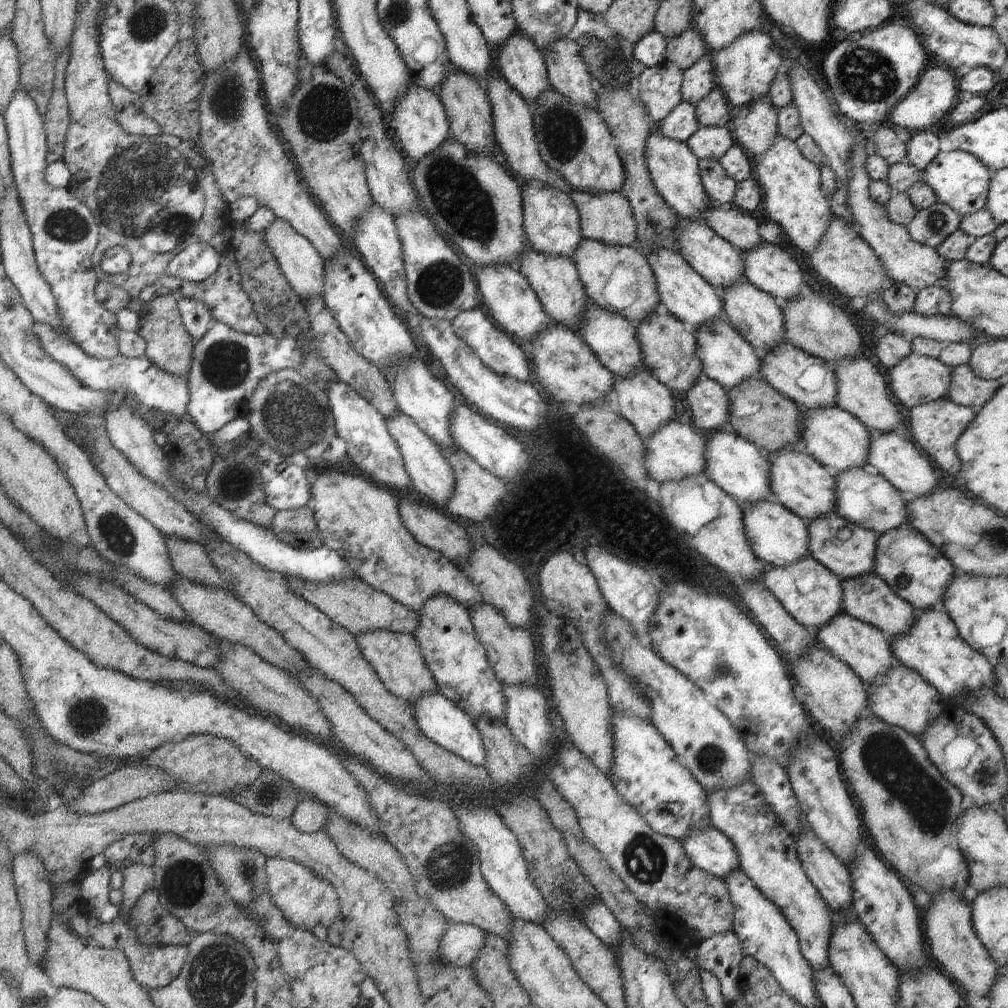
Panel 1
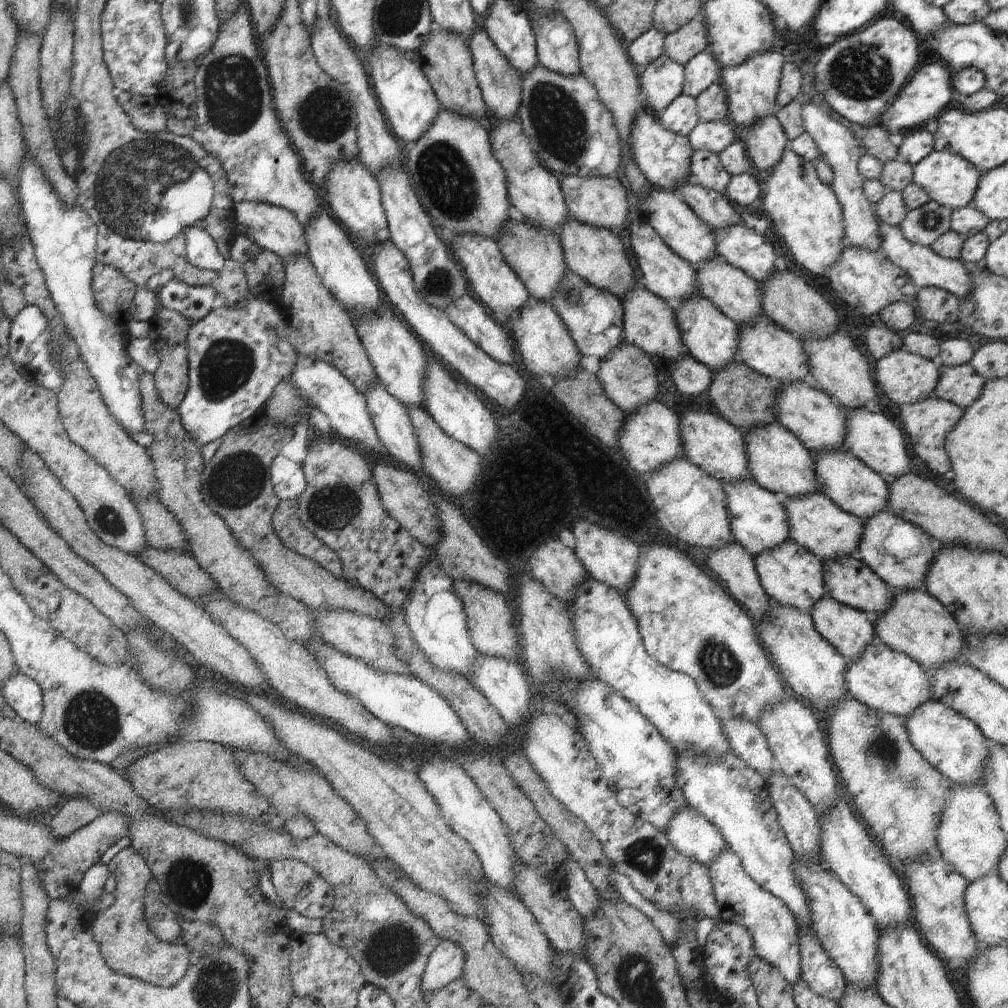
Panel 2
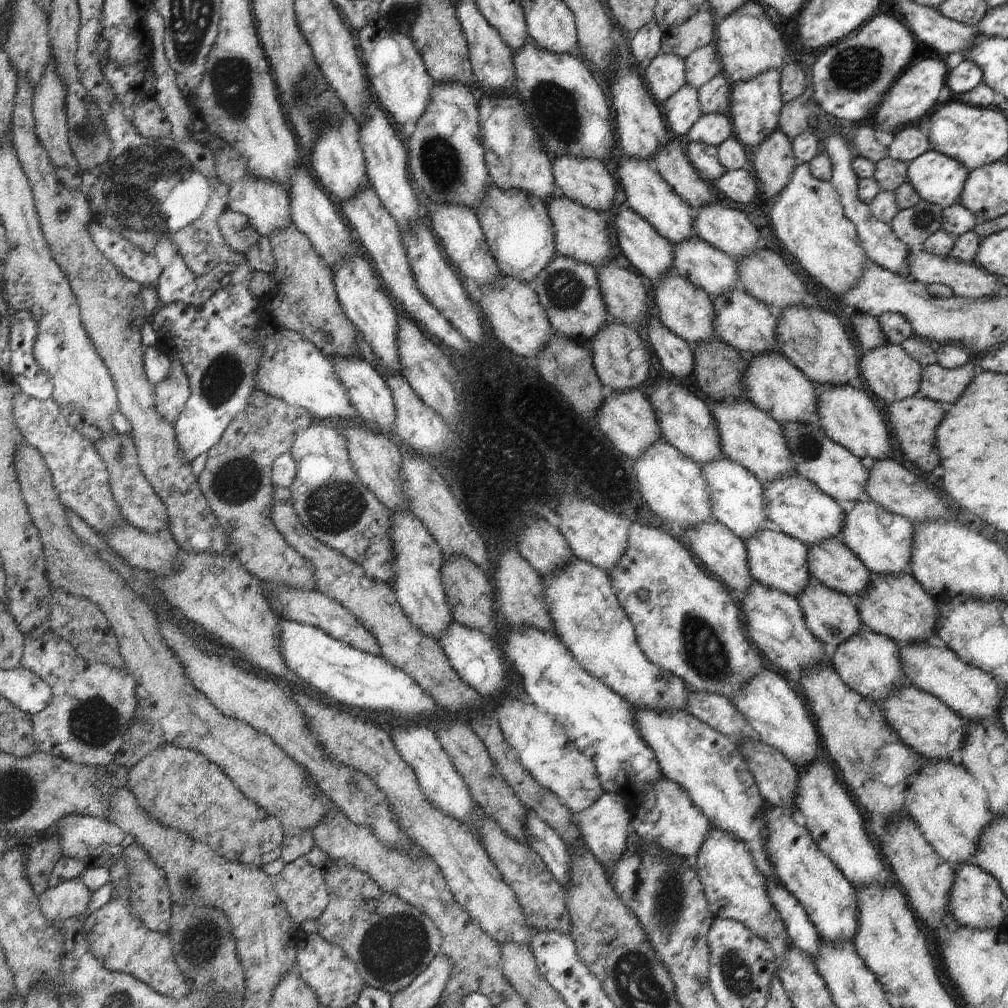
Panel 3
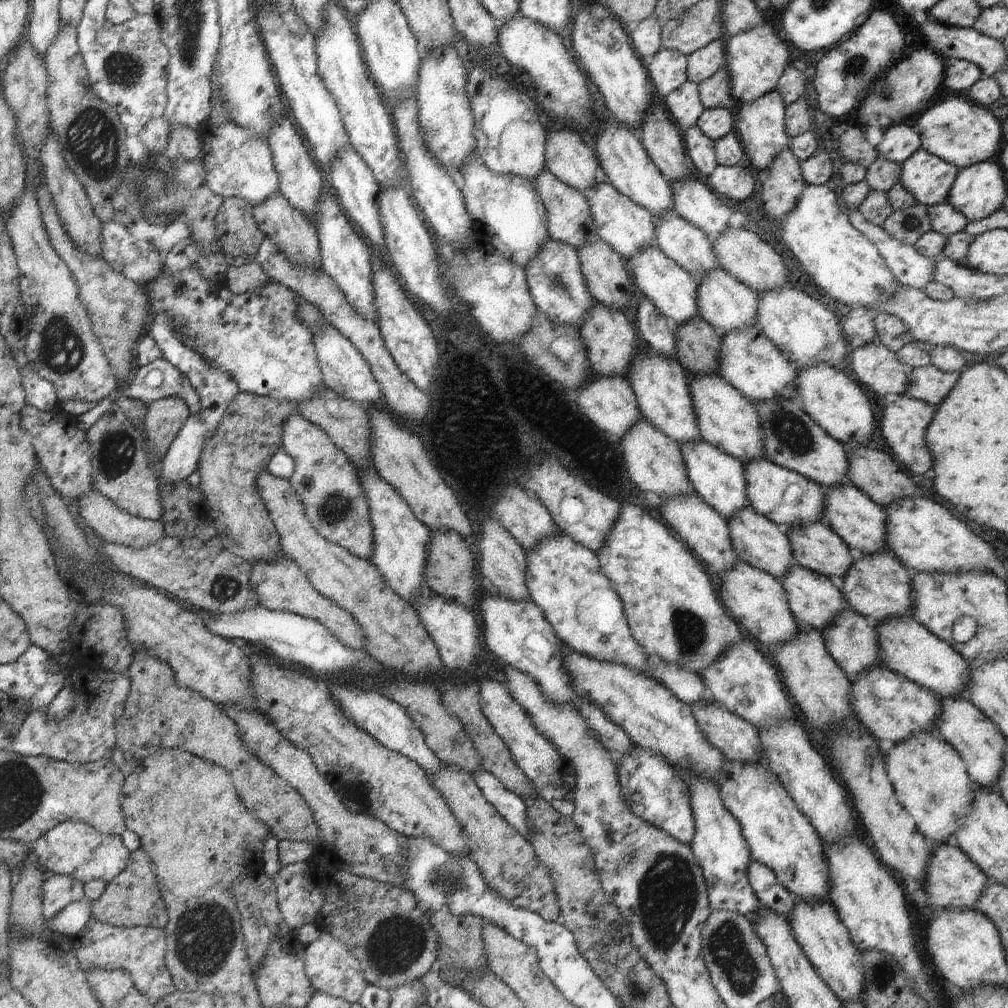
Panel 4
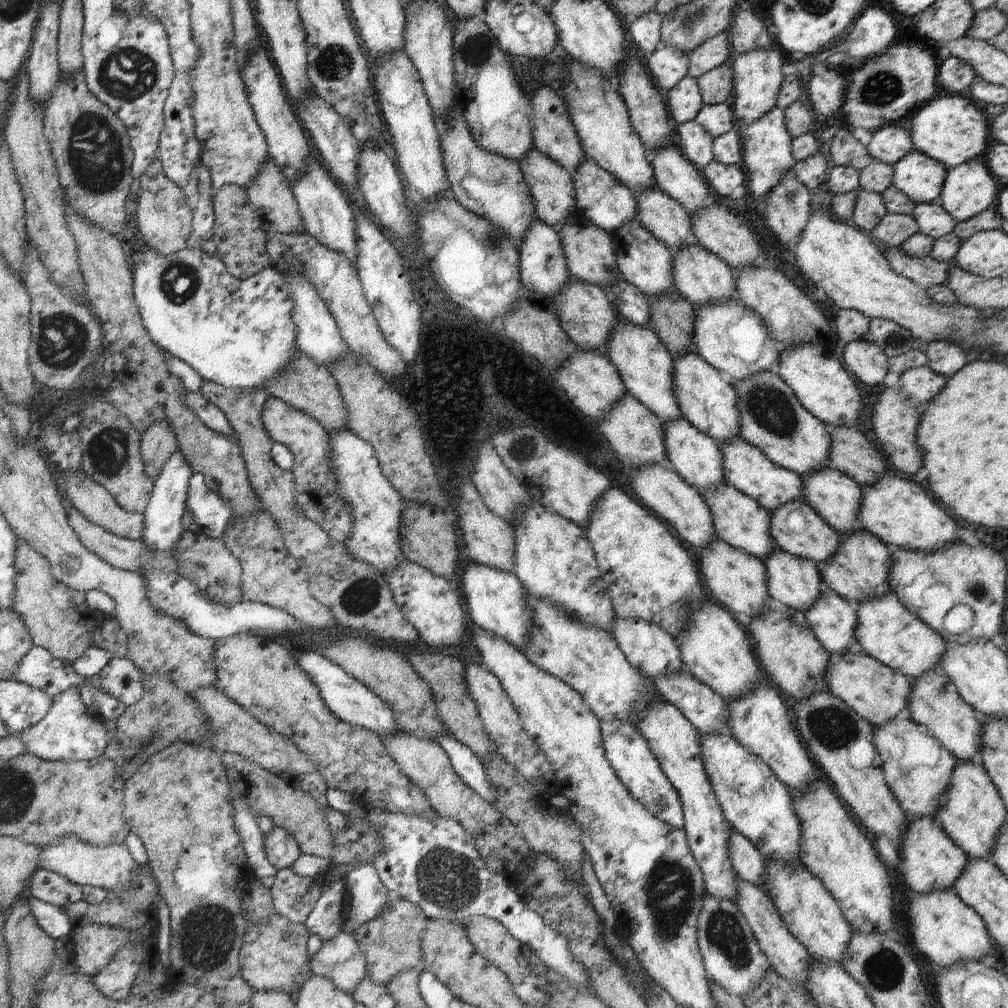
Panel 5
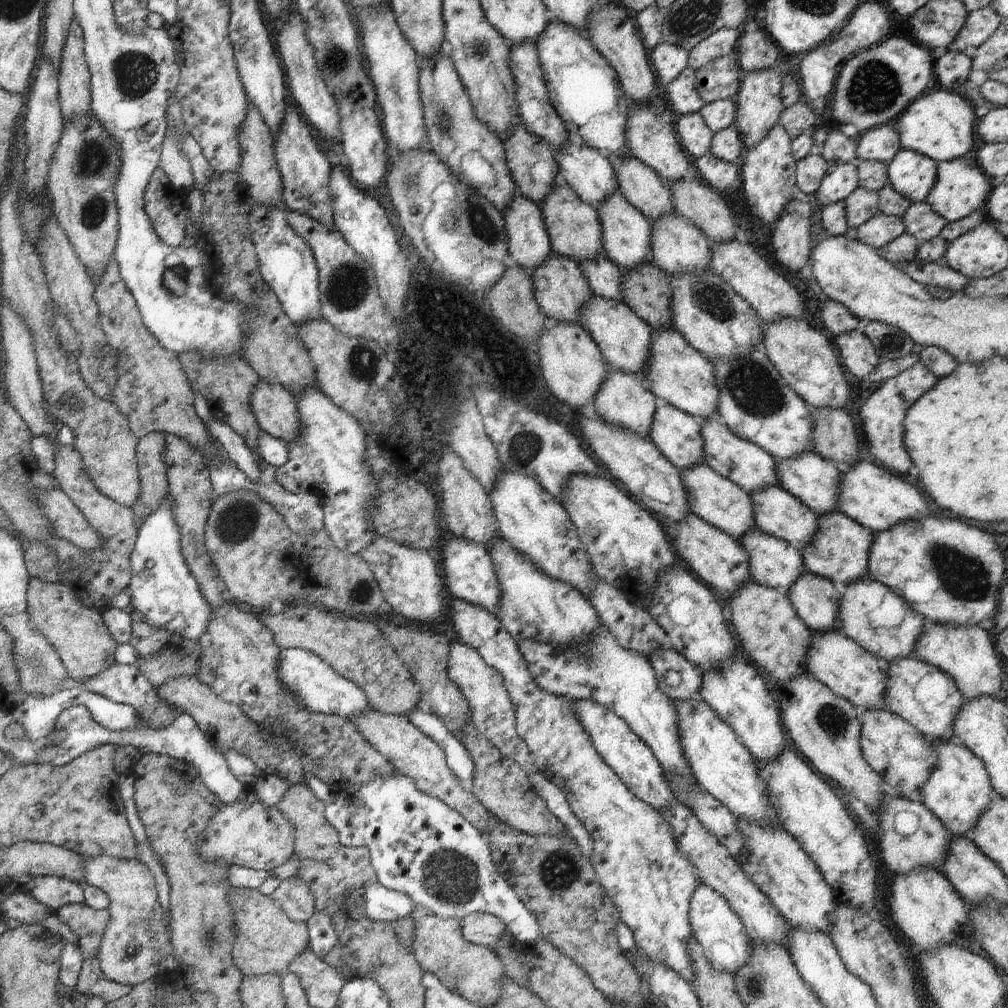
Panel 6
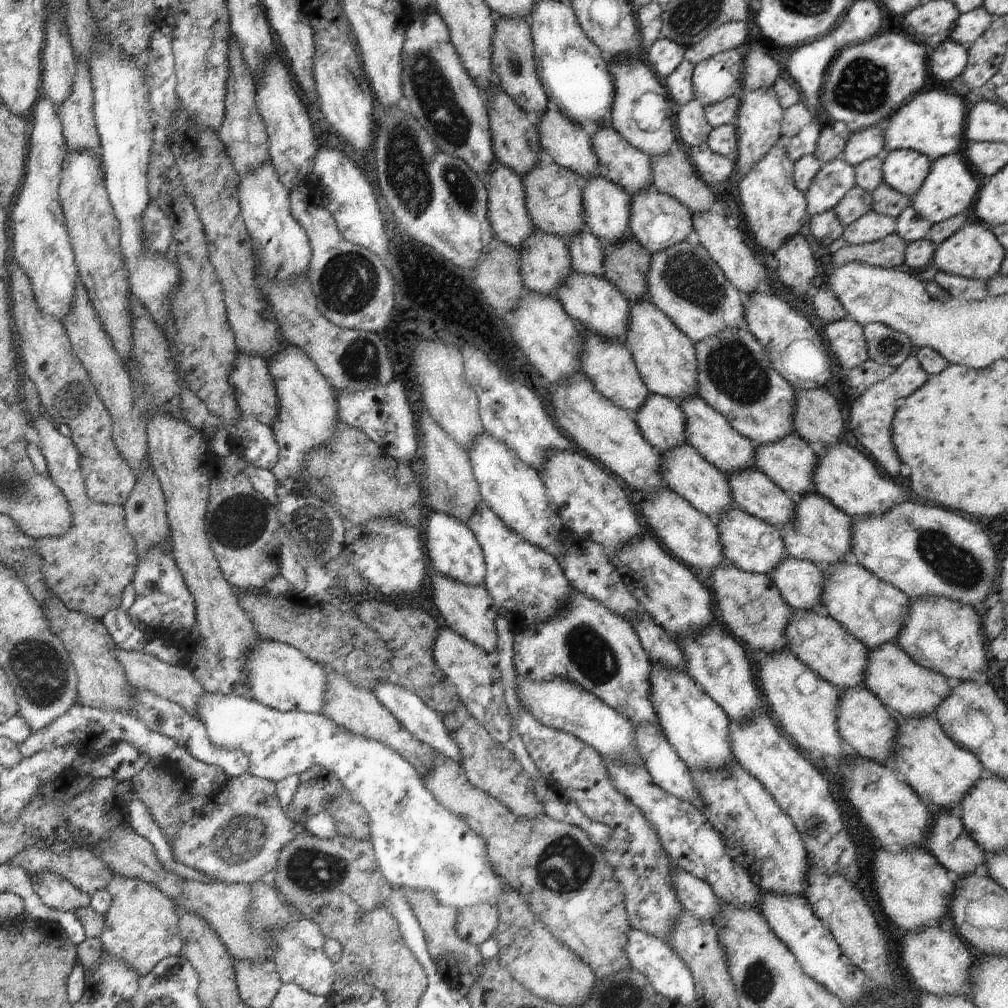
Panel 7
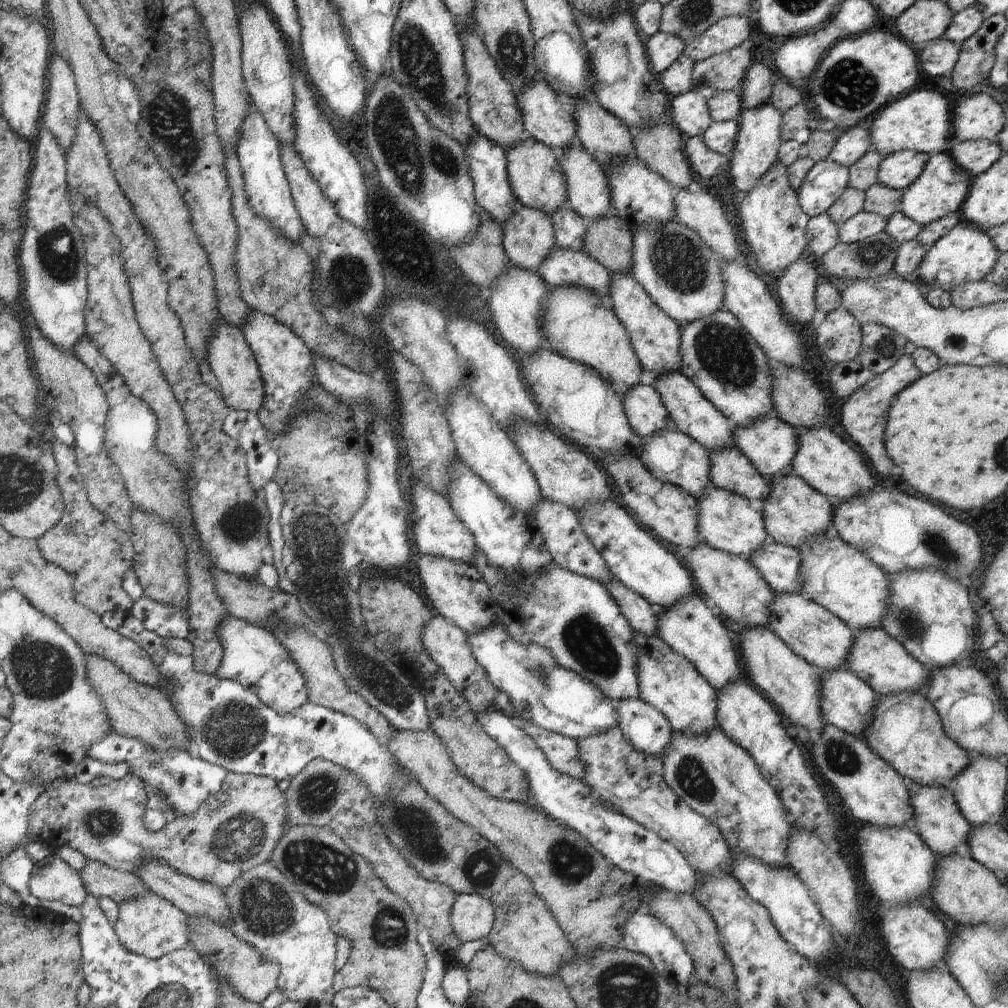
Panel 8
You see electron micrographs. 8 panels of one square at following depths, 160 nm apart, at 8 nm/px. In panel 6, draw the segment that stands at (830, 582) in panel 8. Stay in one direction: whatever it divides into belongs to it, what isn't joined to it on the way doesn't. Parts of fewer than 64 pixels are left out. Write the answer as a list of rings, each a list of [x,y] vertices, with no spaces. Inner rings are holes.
[[[869,575],[850,582],[846,586],[837,584],[835,588],[841,593],[840,595],[840,614],[838,614],[839,633],[843,636],[854,640],[861,648],[870,652],[874,657],[878,658],[882,663],[894,662],[894,660],[902,660],[914,655],[914,646],[918,642],[918,636],[922,634],[927,621],[923,615],[912,610],[906,604],[902,621],[897,626],[886,628],[886,626],[874,626],[874,622],[870,620],[870,616],[880,616],[882,610],[884,614],[888,612],[888,604],[894,604],[896,594],[892,592],[888,586],[884,586],[878,581],[874,581]]]

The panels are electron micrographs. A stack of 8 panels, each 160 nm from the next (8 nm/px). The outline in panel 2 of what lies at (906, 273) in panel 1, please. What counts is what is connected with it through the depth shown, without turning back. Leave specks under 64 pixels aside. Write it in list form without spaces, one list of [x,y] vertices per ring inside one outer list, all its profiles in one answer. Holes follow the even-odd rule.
[[[879,221],[879,233],[881,234],[881,250],[896,265],[903,268],[919,289],[920,287],[938,287],[951,292],[960,300],[964,300],[971,294],[971,274],[965,269],[962,260],[947,259],[936,254],[932,248],[911,243],[904,238],[900,227],[895,227]]]

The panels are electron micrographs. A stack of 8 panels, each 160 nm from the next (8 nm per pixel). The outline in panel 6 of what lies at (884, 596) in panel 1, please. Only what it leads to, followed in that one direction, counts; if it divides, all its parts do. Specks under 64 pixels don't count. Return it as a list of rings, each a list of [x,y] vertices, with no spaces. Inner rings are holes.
[[[768,486],[756,492],[750,492],[749,496],[752,500],[757,528],[764,534],[784,540],[786,544],[797,546],[799,549],[812,542],[812,536],[816,534],[816,528],[818,528],[818,516],[790,492],[781,486]]]

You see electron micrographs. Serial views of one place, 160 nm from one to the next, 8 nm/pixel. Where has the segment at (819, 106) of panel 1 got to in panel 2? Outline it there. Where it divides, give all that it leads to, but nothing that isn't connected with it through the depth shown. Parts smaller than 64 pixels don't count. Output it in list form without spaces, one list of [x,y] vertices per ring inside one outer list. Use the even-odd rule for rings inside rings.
[[[808,96],[802,107],[802,116],[805,132],[808,133],[818,145],[821,157],[830,166],[833,172],[832,190],[835,192],[840,206],[843,210],[845,244],[856,248],[865,248],[873,253],[881,250],[881,234],[879,233],[879,220],[873,211],[873,205],[866,198],[863,191],[863,178],[857,167],[860,160],[858,141],[850,129],[846,128],[829,114],[820,110],[820,107],[813,104]]]

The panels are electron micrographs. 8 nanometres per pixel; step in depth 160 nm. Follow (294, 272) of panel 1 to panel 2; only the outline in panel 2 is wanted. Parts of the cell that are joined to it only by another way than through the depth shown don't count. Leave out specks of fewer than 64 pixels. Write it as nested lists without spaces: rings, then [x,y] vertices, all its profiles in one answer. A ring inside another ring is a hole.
[[[256,201],[234,202],[234,214],[237,222],[245,226],[245,235],[260,248],[274,252],[280,258],[307,254],[307,242],[300,221],[284,207]]]

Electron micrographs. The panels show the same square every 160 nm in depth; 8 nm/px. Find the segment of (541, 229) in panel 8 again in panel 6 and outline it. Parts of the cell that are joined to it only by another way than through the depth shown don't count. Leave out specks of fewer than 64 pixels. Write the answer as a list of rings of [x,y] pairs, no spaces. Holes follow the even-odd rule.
[[[550,253],[531,271],[532,290],[537,303],[548,320],[561,320],[579,324],[579,310],[594,295],[589,282],[582,274],[581,266],[574,259],[558,253]]]

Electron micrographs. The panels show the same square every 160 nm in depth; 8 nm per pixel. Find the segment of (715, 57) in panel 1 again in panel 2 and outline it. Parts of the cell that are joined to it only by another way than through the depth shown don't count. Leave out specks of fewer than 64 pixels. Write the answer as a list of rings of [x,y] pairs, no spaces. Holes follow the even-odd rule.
[[[777,51],[757,53],[735,67],[720,68],[721,85],[727,96],[730,116],[738,128],[747,129],[760,119],[776,114],[777,92],[780,86],[781,70],[785,61]]]

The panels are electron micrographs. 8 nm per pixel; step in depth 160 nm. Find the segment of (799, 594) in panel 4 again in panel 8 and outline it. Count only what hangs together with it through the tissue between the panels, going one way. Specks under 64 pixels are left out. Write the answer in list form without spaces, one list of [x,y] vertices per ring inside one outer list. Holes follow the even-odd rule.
[[[710,484],[701,492],[701,495],[697,496],[696,500],[698,510],[695,529],[700,540],[712,548],[749,558],[752,552],[763,545],[769,535],[765,529],[762,513],[757,505],[745,496]]]

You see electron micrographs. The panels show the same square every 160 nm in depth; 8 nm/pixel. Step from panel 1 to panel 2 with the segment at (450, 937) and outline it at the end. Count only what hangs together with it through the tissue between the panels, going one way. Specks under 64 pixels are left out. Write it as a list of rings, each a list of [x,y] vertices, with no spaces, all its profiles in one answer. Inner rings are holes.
[[[441,939],[429,956],[421,978],[421,990],[435,993],[463,976],[465,954],[460,945]]]

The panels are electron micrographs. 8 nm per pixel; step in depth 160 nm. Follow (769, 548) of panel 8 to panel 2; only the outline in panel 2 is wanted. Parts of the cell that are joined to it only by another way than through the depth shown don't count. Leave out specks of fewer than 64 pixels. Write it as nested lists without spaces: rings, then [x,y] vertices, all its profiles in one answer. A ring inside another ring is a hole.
[[[880,640],[867,644],[863,653],[854,660],[848,660],[844,669],[845,687],[852,698],[870,708],[900,718],[908,716],[931,698],[931,684],[925,669],[906,653],[892,650]]]

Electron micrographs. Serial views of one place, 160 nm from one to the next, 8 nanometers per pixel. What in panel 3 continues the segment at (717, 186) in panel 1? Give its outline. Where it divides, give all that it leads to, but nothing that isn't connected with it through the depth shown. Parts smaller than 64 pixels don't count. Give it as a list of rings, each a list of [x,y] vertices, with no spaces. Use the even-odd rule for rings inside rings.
[[[690,141],[687,144],[687,149],[687,157],[702,180],[713,184],[726,172],[725,168],[720,164],[717,147]]]

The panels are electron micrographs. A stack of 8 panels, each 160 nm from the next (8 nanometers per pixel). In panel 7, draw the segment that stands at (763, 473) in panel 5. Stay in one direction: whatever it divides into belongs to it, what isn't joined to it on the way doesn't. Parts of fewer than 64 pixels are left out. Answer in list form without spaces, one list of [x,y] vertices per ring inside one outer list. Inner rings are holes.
[[[684,397],[678,401],[678,406],[684,413],[685,437],[710,464],[716,465],[726,477],[740,469],[755,467],[755,444],[749,438],[742,436],[728,424],[723,414],[716,412],[702,397]]]

